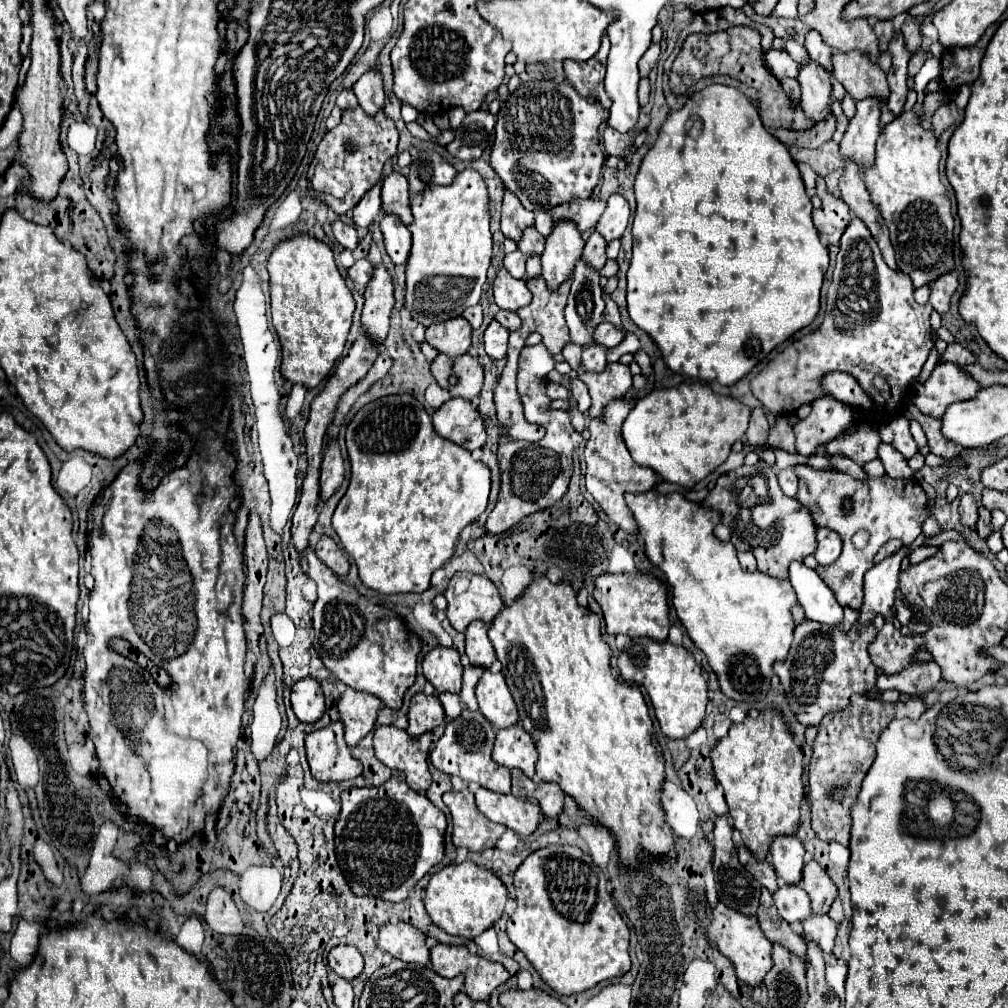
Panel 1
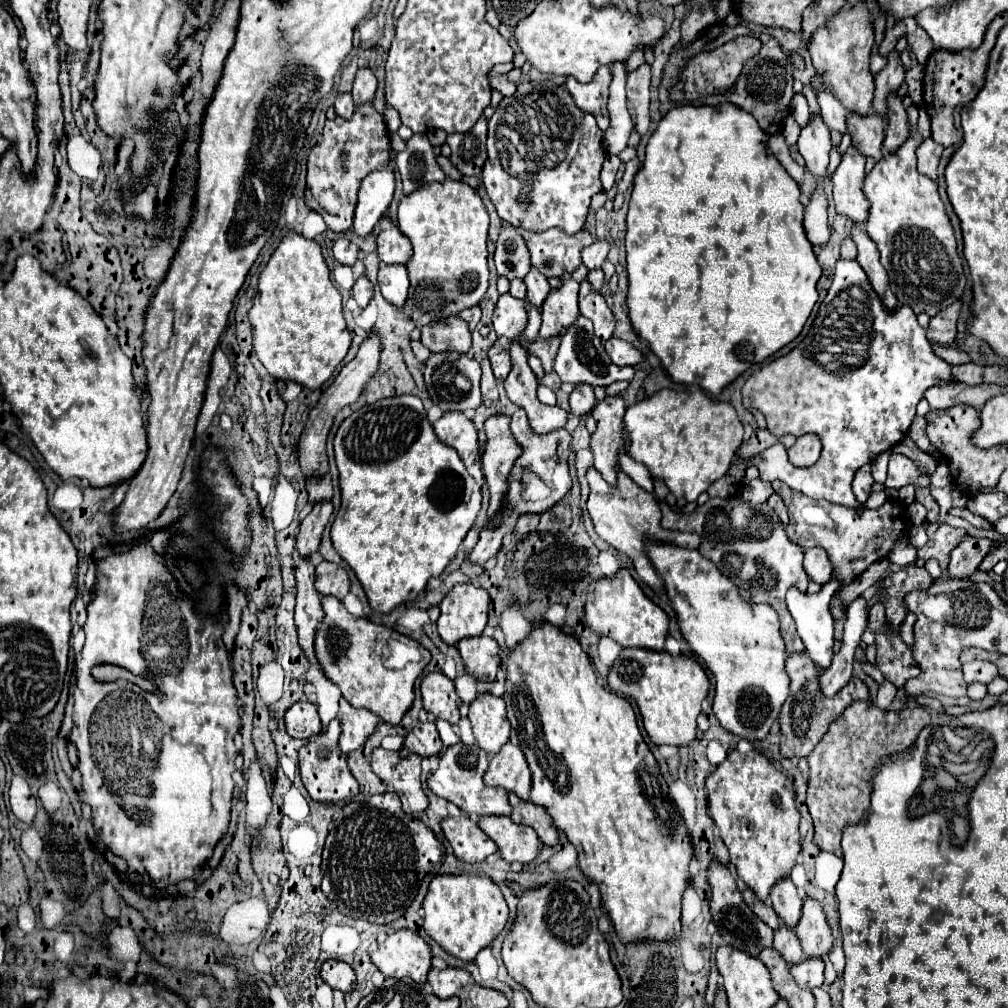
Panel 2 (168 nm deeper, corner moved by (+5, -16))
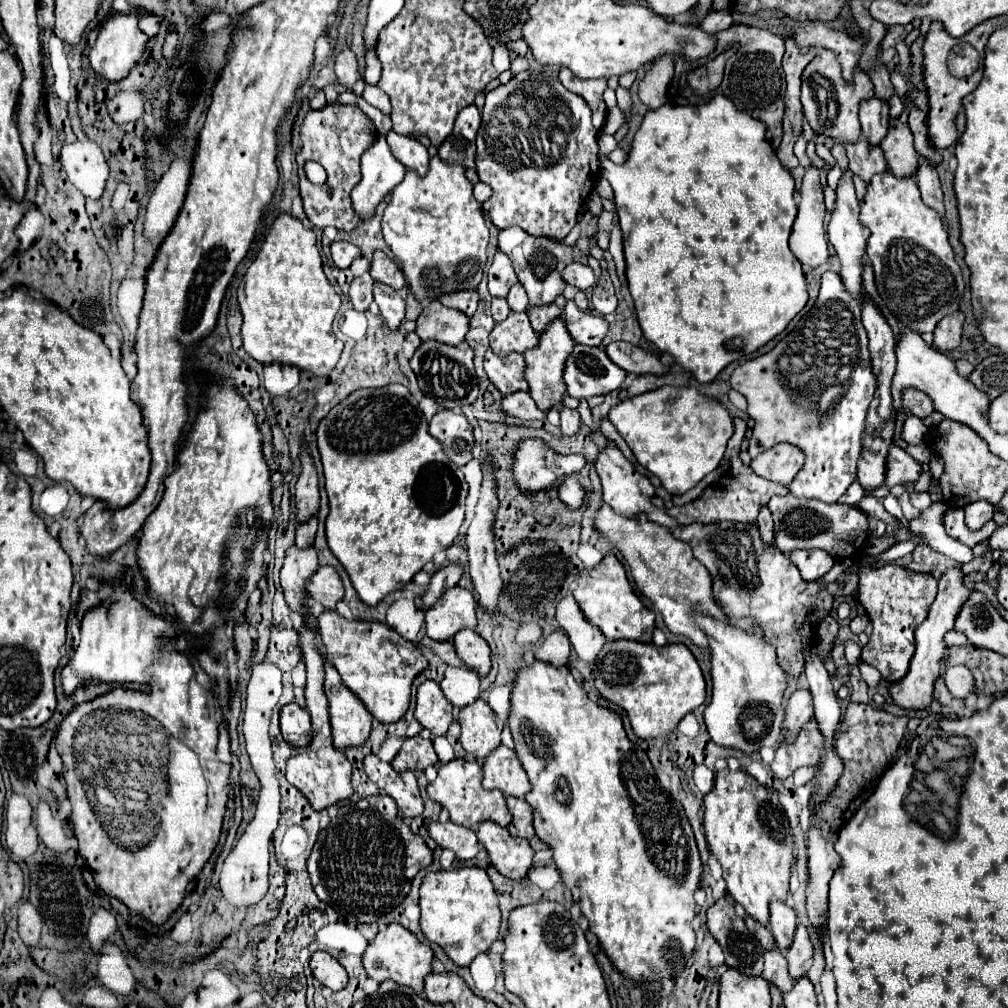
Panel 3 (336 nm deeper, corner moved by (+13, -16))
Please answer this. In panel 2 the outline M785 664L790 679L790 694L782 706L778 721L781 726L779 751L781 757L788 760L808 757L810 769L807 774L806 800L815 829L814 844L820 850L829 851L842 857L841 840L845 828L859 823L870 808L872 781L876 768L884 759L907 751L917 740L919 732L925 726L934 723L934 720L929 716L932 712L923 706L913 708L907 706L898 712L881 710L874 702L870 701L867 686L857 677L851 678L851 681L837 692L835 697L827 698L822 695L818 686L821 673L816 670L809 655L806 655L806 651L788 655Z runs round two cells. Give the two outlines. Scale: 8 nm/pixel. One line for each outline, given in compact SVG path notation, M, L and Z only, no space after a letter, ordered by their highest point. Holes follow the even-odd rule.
M806 651L788 655L785 664L790 679L790 694L782 706L778 721L779 726L781 726L779 751L781 757L797 760L809 757L817 743L827 733L830 724L838 720L849 704L855 703L857 700L865 700L867 703L871 701L867 686L857 677L851 678L851 681L837 692L835 697L827 698L827 696L822 695L818 686L821 673L816 670L809 655L806 655Z
M857 700L855 703L849 704L838 720L830 724L827 733L823 735L821 741L817 743L807 758L810 768L807 774L807 808L815 829L814 844L820 850L829 851L842 857L841 840L845 828L859 823L870 808L872 781L876 768L884 759L907 751L915 743L919 732L925 726L934 723L929 714L932 714L931 710L929 711L923 706L913 708L907 706L898 712L890 712L890 710L881 710L874 702L867 703L865 700Z

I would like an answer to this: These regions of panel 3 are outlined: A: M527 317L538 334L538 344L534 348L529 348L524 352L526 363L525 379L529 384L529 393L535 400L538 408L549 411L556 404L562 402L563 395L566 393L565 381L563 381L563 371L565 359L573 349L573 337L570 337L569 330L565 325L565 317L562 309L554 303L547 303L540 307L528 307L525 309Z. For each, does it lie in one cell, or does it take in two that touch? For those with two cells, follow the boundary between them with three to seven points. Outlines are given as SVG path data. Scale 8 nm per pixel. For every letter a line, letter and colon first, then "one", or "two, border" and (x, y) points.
A: two, border (561, 315), (554, 317), (539, 335)

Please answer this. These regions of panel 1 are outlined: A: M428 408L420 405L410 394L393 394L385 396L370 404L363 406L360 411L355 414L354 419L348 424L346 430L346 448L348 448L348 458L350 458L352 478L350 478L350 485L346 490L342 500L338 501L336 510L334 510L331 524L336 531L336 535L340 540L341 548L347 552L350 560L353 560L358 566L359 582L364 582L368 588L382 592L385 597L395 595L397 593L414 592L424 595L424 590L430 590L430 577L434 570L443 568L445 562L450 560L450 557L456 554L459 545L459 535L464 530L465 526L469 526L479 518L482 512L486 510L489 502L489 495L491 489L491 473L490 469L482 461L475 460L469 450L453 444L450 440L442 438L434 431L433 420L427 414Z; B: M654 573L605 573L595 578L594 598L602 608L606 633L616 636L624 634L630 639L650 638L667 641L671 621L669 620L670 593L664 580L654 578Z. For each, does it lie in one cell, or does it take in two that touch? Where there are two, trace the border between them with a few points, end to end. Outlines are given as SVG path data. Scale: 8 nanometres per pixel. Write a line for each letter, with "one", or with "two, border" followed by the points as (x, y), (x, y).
A: one
B: one

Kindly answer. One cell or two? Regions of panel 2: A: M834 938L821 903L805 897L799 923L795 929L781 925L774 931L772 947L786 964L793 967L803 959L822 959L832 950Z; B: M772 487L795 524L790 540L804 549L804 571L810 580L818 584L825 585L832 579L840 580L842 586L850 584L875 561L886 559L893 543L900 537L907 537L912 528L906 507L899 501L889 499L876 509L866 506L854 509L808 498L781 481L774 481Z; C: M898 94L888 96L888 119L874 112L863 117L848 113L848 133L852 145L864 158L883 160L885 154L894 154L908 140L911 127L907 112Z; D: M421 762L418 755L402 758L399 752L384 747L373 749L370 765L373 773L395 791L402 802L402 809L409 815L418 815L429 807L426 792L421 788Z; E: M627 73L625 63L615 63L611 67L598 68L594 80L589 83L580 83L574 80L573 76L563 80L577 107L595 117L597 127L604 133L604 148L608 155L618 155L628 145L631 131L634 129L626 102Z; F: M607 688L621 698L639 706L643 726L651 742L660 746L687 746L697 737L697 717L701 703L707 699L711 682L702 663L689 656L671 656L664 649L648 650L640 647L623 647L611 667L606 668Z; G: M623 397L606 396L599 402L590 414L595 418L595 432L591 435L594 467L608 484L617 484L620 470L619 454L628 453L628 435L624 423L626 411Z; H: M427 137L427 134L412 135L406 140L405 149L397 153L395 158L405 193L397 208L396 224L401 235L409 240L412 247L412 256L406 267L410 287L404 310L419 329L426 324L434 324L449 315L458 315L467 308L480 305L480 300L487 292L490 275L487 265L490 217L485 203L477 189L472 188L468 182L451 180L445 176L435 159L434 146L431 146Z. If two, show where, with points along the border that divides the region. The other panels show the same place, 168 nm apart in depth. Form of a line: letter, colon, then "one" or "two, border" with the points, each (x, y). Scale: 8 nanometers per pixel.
A: two, border (794, 929), (794, 934), (800, 944), (804, 958)
B: two, border (804, 549), (820, 546), (827, 553), (833, 565), (833, 578)
C: two, border (886, 119), (882, 149), (885, 153)
D: one
E: two, border (611, 67), (611, 80), (607, 98), (609, 125), (604, 132)
F: one
G: one
H: two, border (445, 176), (441, 181), (427, 183), (405, 195)

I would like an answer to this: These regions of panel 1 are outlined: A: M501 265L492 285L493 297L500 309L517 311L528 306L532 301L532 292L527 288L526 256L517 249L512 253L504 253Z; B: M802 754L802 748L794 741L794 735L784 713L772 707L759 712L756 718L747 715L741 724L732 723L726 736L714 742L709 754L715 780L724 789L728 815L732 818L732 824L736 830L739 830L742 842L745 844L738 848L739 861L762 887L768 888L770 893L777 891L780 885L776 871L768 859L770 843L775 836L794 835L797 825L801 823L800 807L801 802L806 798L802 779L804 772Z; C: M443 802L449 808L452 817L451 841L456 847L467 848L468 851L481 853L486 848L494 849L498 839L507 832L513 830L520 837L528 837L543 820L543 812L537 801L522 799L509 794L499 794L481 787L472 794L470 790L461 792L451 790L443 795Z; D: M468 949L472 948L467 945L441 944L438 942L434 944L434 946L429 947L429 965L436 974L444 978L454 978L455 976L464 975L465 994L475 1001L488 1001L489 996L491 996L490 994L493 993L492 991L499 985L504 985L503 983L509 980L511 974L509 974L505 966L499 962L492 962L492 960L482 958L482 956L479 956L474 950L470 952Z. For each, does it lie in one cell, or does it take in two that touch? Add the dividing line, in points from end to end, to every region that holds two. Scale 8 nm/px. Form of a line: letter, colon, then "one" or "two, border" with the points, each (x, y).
A: two, border (501, 264), (514, 277), (522, 277), (524, 279)
B: two, border (745, 844), (745, 847), (759, 859), (767, 858)
C: two, border (475, 794), (474, 802), (477, 809), (493, 821), (499, 822), (507, 828)
D: one

